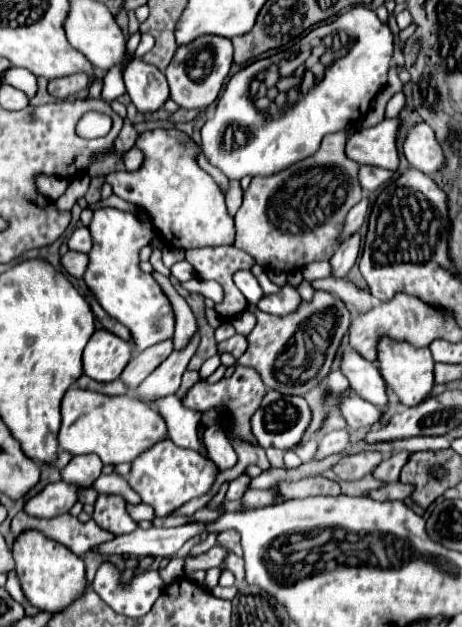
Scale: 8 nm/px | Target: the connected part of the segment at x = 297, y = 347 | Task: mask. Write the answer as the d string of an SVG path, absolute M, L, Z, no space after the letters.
M315 291L311 301L301 301L299 307L285 317L263 313L256 305L248 305L247 310L257 317L257 325L247 335L249 347L237 363L253 367L267 389L283 395L305 395L327 377L351 323L347 305L329 291Z

